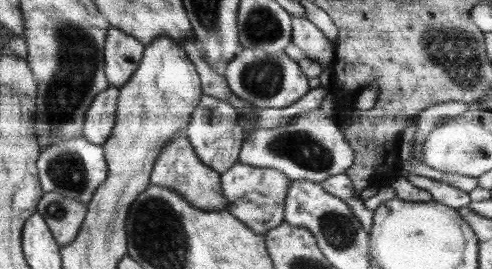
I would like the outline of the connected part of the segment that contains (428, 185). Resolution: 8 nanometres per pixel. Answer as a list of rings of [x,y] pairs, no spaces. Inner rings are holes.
[[[407,176],[406,180],[413,184],[416,188],[431,194],[433,201],[440,202],[445,206],[453,207],[454,209],[467,206],[470,199],[469,193],[463,192],[455,186],[450,186],[445,182],[438,182],[433,178],[427,178],[425,176]]]

